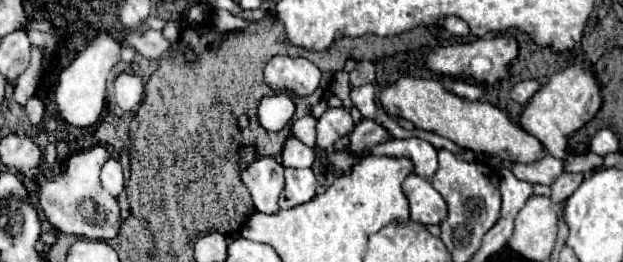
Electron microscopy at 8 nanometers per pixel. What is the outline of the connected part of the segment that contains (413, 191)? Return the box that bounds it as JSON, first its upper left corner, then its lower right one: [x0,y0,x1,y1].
[403,173,447,225]

